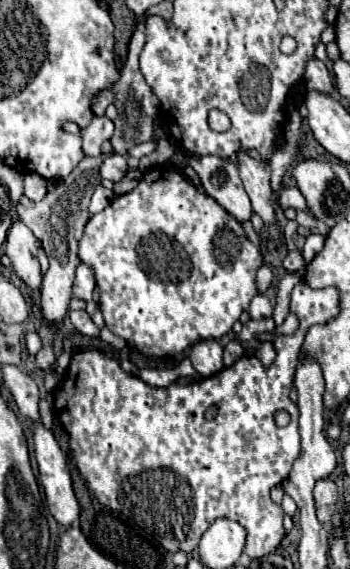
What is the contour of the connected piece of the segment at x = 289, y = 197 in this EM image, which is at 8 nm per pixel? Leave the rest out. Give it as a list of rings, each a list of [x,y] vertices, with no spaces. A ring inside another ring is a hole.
[[[286,187],[286,189],[282,191],[282,195],[280,195],[278,205],[280,205],[282,209],[294,207],[294,209],[302,209],[302,211],[310,213],[310,207],[308,207],[308,203],[306,203],[304,195],[298,191],[298,187]]]

